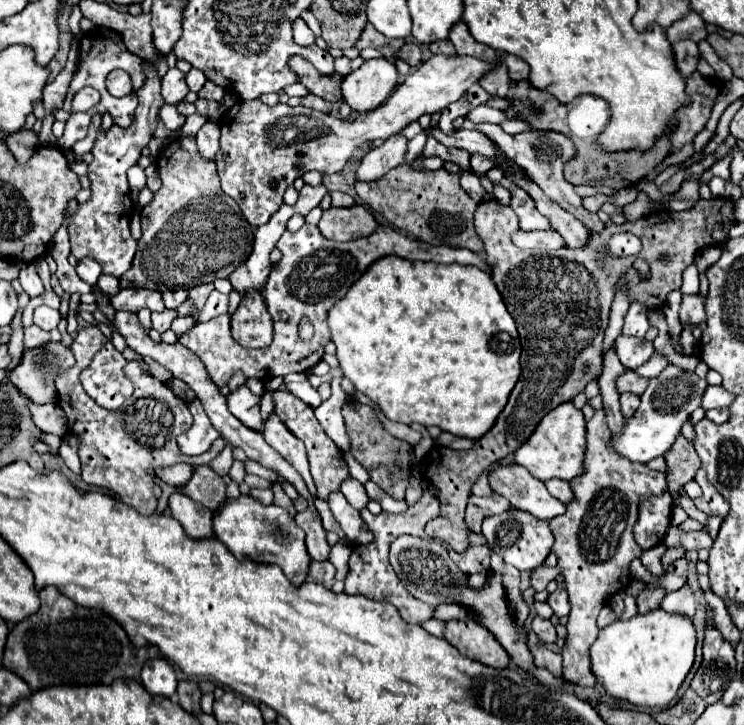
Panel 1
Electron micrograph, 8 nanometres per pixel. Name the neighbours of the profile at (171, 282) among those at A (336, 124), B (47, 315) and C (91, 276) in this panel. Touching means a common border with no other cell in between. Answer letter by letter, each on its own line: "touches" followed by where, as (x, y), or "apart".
A: touches (227, 193)
B: apart
C: apart

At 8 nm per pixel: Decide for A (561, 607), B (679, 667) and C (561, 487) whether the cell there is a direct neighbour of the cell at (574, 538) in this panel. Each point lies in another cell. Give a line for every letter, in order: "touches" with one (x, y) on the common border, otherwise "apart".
A: touches (568, 601)
B: touches (589, 657)
C: touches (571, 490)

